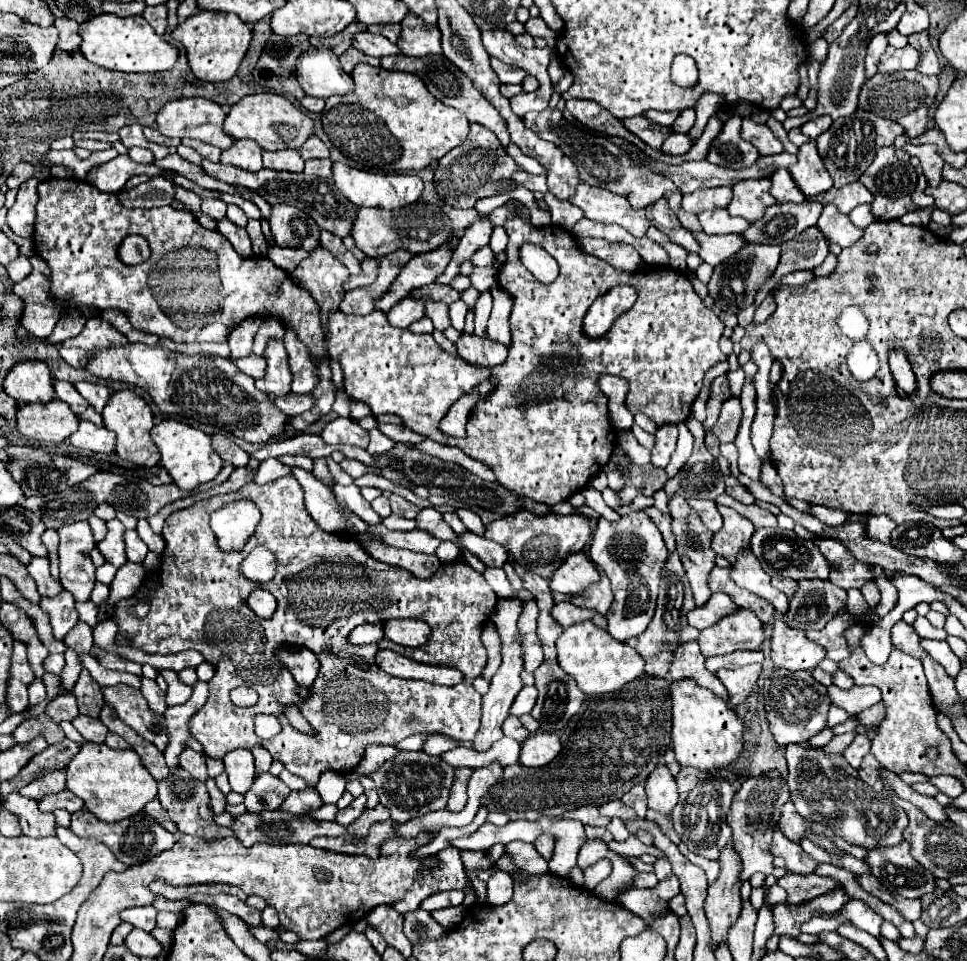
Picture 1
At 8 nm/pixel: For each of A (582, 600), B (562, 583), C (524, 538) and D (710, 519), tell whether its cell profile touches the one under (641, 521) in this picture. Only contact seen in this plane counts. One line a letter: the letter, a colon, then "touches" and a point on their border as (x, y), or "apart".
A: touches (610, 589)
B: touches (593, 562)
C: touches (590, 540)
D: apart

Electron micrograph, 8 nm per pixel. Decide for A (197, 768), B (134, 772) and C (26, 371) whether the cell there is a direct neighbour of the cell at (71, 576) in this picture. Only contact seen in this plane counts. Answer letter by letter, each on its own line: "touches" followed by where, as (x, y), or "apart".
A: apart
B: apart
C: apart

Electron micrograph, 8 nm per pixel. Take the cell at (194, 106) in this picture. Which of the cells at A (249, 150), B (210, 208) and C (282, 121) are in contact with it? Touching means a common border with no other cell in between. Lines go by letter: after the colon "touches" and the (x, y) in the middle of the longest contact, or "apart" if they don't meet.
A: touches (228, 147)
B: apart
C: touches (225, 131)

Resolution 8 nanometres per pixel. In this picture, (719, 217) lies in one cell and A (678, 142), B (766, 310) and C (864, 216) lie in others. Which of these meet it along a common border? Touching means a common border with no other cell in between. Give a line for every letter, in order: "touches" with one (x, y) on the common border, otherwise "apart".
A: apart
B: apart
C: apart

